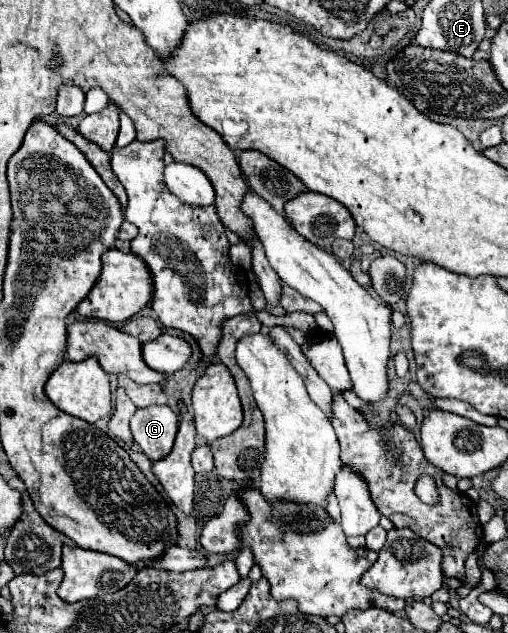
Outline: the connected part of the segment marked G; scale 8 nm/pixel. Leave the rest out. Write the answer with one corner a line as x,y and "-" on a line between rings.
169,406
141,408
131,418
131,432
135,444
149,460
163,460
175,442
179,420

